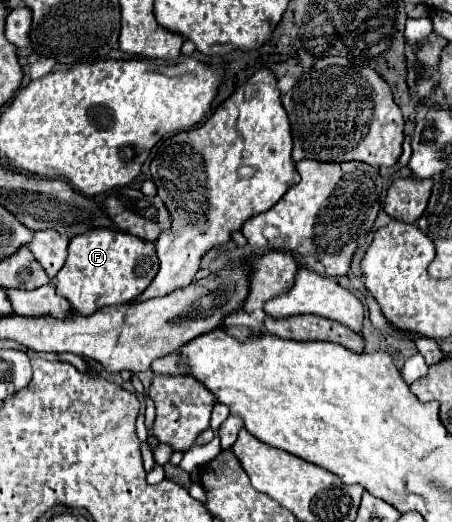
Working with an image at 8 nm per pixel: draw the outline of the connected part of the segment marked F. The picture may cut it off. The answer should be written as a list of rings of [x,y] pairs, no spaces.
[[[96,228],[74,236],[68,244],[68,258],[56,276],[56,292],[64,296],[78,314],[90,316],[98,308],[136,300],[158,272],[156,248],[120,230]]]

